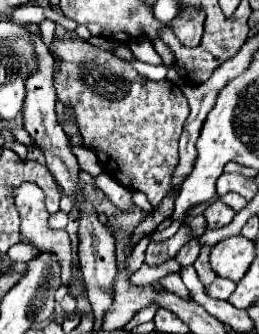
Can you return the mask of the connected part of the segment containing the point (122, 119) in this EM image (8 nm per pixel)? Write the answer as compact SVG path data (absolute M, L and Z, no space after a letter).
M55 39L55 51L61 59L61 67L55 77L57 99L71 105L79 133L83 135L83 145L95 151L101 167L109 171L111 177L129 189L145 193L149 203L157 209L161 201L173 191L173 173L179 165L177 141L189 113L189 105L181 89L167 79L145 79L127 61L111 55L109 51L91 47L83 39Z

